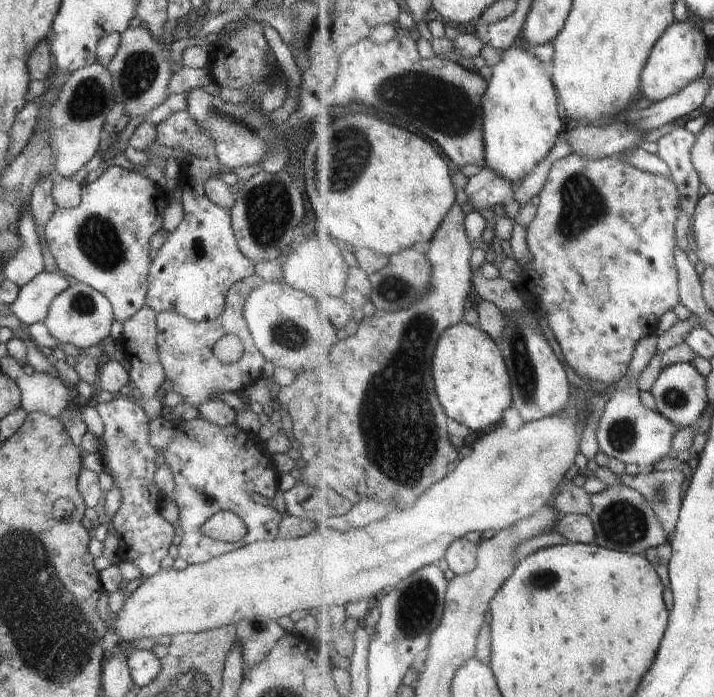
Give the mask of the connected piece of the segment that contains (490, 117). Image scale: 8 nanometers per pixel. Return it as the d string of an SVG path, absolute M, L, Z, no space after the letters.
M512 47L503 52L502 60L493 67L483 103L486 112L486 166L515 185L521 184L557 146L567 141L558 110L561 98L557 86L548 76L546 64L534 55L532 48L525 51Z

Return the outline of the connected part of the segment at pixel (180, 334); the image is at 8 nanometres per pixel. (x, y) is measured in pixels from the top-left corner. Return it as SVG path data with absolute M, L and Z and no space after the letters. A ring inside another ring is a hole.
M243 281L234 283L225 296L225 307L215 321L196 322L174 311L160 311L156 315L156 346L165 378L173 384L171 402L200 406L217 399L223 392L242 392L252 382L264 376L262 365L267 361L256 348L243 315L245 300L251 289ZM226 335L237 336L242 343L240 360L223 363L214 356L214 345Z

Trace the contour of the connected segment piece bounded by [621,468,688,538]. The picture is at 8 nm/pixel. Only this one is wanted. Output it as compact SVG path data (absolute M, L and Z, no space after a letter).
M658 468L645 470L638 476L623 474L624 485L639 490L654 505L667 535L675 536L685 499L684 486L688 476L682 470L661 471Z

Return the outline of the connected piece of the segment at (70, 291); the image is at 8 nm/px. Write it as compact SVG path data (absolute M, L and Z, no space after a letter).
M71 284L63 293L54 297L44 320L48 332L62 344L74 344L76 348L90 348L104 340L110 334L114 322L113 308L110 301L87 284Z

